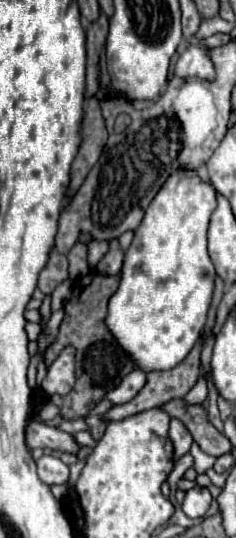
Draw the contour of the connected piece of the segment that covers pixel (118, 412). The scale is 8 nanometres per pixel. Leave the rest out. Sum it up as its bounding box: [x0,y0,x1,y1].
[105,335,205,421]

